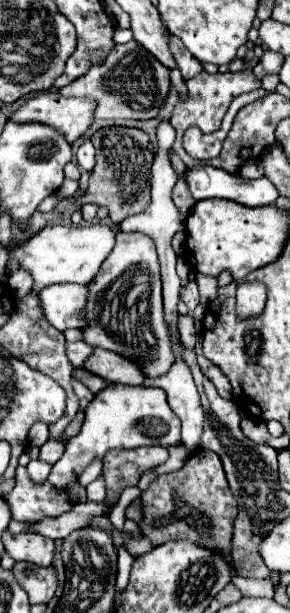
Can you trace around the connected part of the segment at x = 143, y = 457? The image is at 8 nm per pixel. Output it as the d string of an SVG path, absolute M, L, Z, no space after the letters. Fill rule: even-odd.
M142 446L136 450L110 450L110 454L104 458L104 480L108 486L108 490L106 490L108 502L116 502L120 492L126 486L138 484L138 478L142 472L146 472L154 466L160 466L166 460L168 460L168 448L164 448L164 446Z

